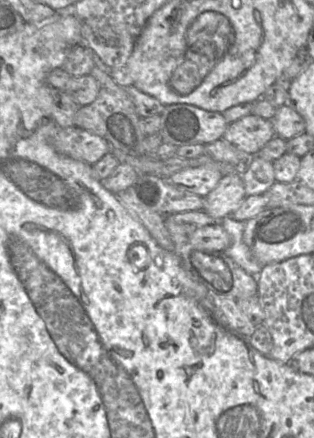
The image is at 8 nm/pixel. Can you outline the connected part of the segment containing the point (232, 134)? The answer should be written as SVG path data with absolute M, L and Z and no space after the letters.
M250 114L229 124L222 139L242 152L256 155L274 137L271 120Z

